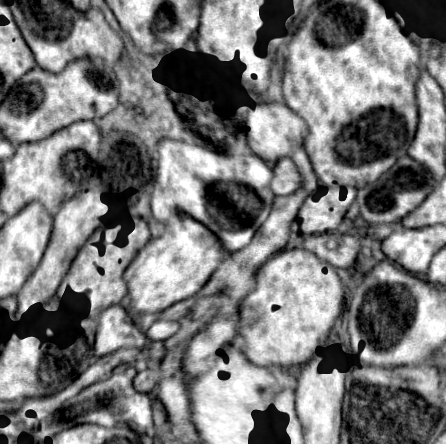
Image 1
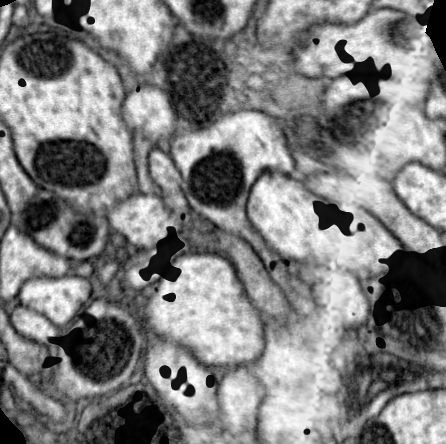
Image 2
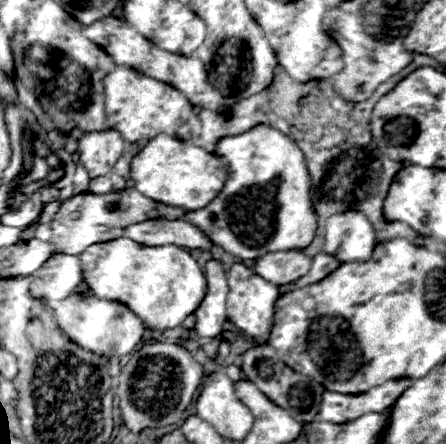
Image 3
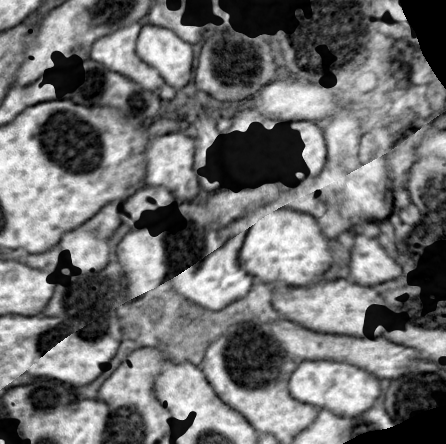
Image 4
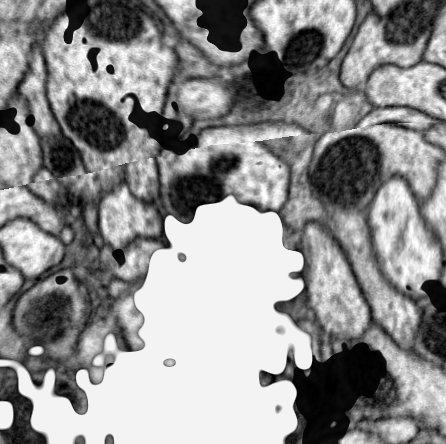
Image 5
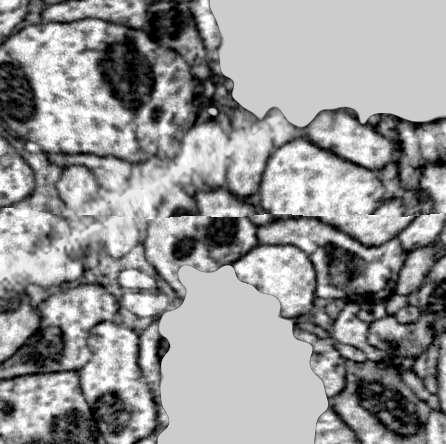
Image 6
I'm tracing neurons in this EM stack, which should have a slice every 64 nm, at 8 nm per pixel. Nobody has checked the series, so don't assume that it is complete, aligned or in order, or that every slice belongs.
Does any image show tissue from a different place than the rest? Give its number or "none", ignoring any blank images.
none

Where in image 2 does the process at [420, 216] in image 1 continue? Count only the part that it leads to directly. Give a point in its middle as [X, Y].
[18, 261]

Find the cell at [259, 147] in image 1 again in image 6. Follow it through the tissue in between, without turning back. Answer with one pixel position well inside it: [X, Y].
[79, 186]

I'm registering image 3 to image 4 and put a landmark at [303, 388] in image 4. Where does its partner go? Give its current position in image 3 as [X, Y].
[194, 29]

